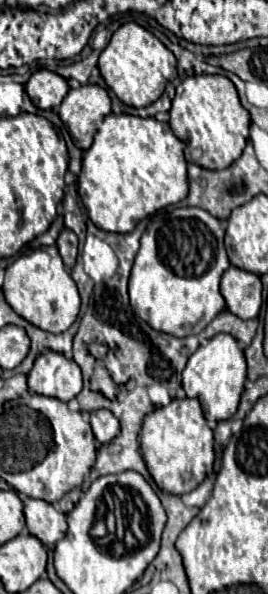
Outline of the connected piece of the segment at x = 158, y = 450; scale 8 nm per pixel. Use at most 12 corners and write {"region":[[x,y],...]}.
{"region":[[188,397],[140,429],[150,477],[184,495],[212,473],[214,435]]}

